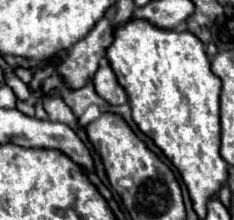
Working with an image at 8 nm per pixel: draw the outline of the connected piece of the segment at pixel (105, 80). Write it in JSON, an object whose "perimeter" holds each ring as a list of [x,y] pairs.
{"perimeter":[[[101,64],[99,66],[99,70],[93,76],[93,86],[95,86],[95,92],[103,100],[107,100],[109,104],[113,104],[113,106],[119,106],[119,104],[127,102],[127,94],[117,84],[117,78],[115,78],[115,74],[113,74],[113,70],[111,70],[109,64]]]}

